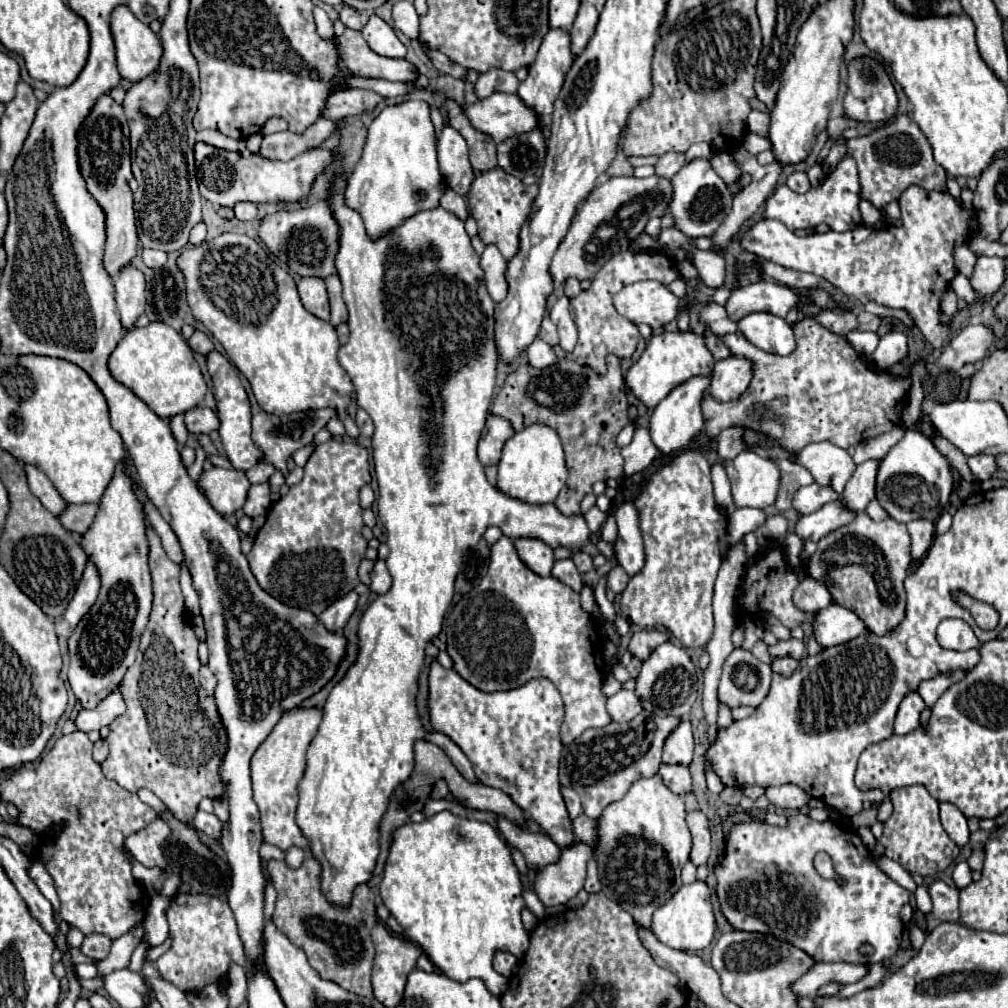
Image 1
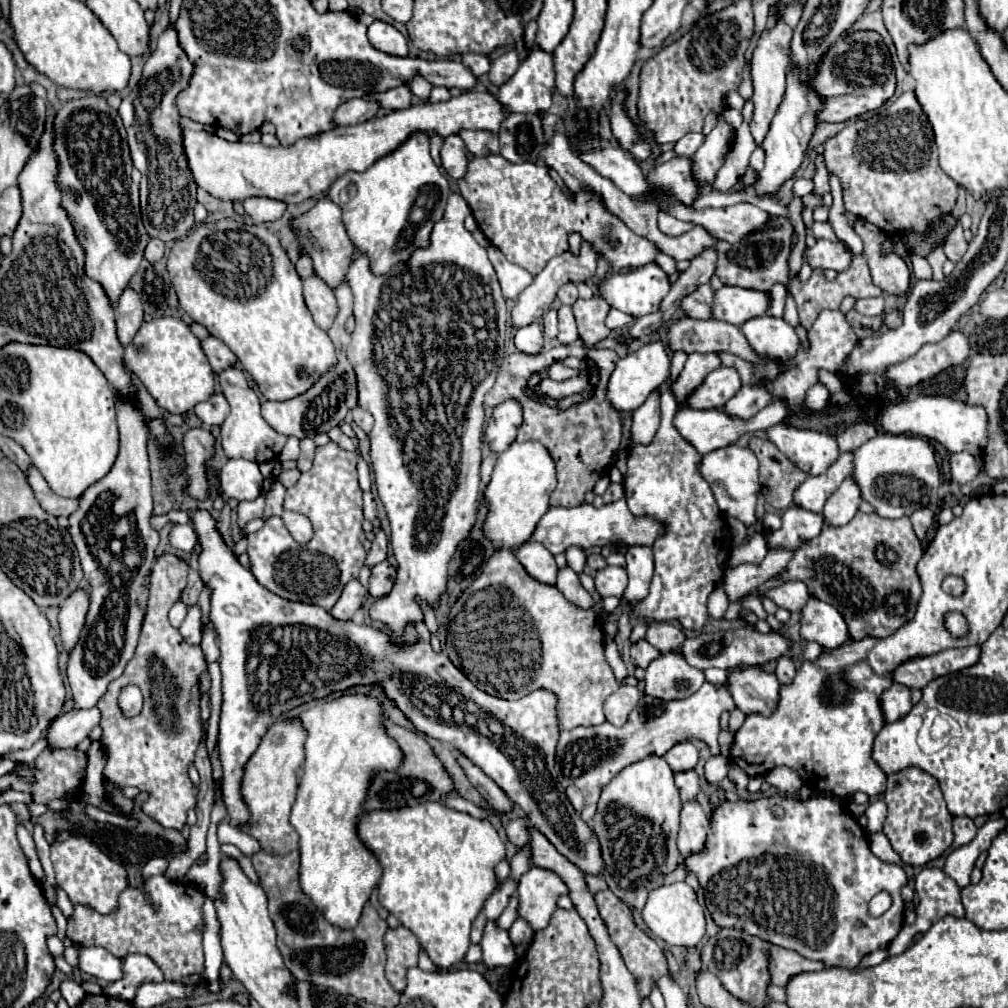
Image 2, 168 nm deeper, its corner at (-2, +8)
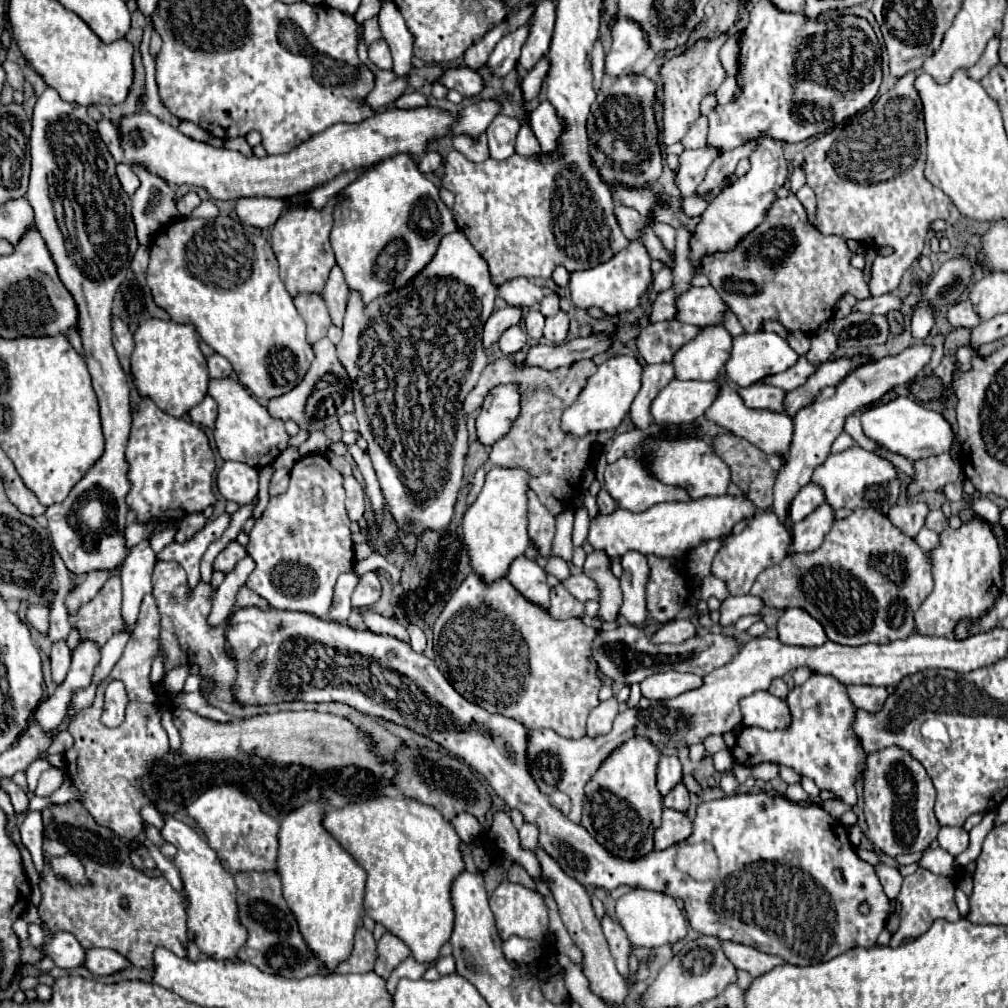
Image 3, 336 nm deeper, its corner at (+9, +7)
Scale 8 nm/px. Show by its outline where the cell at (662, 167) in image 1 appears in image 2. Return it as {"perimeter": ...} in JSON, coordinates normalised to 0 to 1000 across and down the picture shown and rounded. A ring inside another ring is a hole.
{"perimeter":[[[681,133],[677,139],[671,141],[669,151],[671,151],[673,155],[687,155],[687,153],[696,145],[698,137],[700,137],[698,133]]]}

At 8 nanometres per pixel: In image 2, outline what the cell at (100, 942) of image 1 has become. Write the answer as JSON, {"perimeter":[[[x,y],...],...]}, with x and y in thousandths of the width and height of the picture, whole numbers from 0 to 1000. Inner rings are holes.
{"perimeter":[[[151,869],[143,873],[139,881],[125,881],[117,889],[117,901],[109,907],[97,907],[89,903],[89,899],[73,899],[65,929],[79,938],[101,938],[115,950],[143,946],[161,962],[163,972],[175,974],[181,968],[202,962],[200,895],[202,887],[190,877]],[[143,889],[147,889],[147,893]]]}

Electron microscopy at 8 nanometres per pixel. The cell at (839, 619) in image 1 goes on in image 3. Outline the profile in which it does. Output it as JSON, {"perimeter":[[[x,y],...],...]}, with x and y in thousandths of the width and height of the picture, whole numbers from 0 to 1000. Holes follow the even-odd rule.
{"perimeter":[[[793,602],[779,604],[779,608],[771,616],[771,626],[773,626],[773,636],[781,640],[809,642],[820,636],[816,620]]]}

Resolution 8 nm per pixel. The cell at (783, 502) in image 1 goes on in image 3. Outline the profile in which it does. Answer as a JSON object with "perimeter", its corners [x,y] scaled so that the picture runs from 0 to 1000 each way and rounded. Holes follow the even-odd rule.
{"perimeter":[[[713,432],[709,434],[707,441],[709,441],[711,451],[725,463],[725,477],[749,499],[751,505],[757,505],[757,507],[765,505],[767,503],[767,481],[779,457],[773,455],[773,451],[761,451],[753,447],[741,436],[733,436],[731,432]]]}

